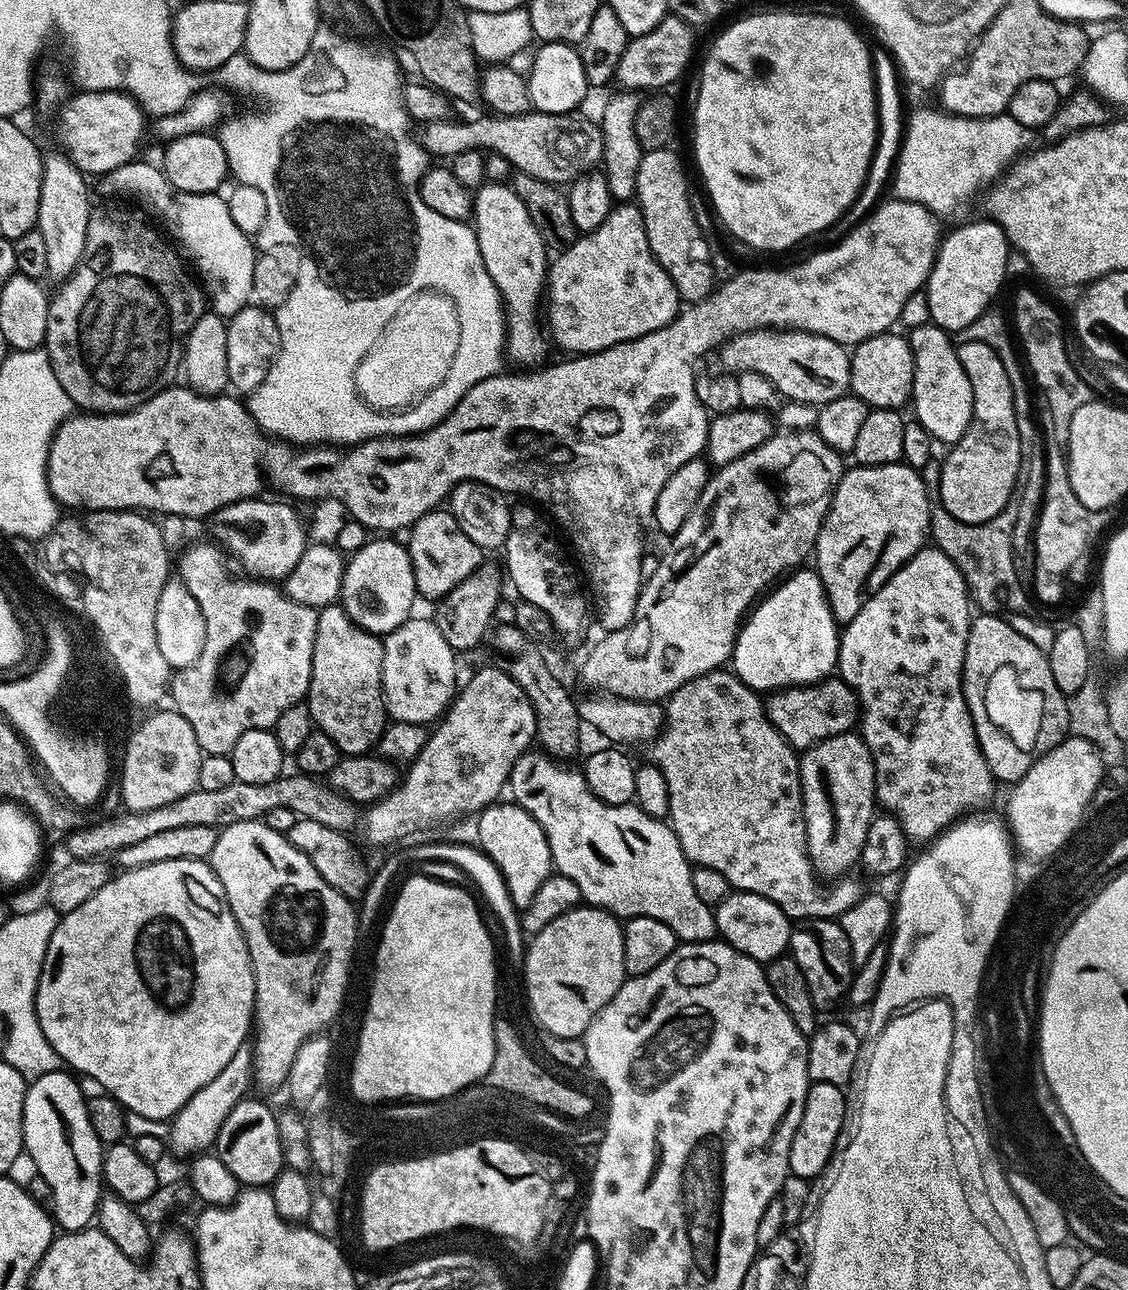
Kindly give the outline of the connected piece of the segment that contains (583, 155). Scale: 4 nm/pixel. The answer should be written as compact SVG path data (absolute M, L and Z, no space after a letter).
M529 110L522 116L497 116L487 114L481 120L472 120L469 124L454 124L453 119L433 120L425 123L422 147L429 157L445 156L451 158L472 149L487 150L489 153L501 155L516 172L525 172L547 184L568 186L584 173L593 171L604 159L604 139L600 133L600 125L595 119L587 120L581 114L563 112L537 112Z

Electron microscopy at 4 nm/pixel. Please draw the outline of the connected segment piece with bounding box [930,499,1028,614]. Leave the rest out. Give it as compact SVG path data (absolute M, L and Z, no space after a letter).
M1011 499L1008 506L994 518L984 524L967 524L954 518L936 502L932 504L930 514L930 540L941 552L946 553L958 566L962 578L966 582L973 605L980 607L984 614L1020 614L1025 611L1028 596L1025 585L1021 584L1014 570L1014 554L1012 553L1012 535L1018 522L1018 506L1020 501Z

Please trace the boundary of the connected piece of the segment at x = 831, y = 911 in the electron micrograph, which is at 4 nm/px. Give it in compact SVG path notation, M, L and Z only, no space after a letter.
M717 670L686 682L667 697L663 705L664 726L650 744L651 763L662 772L666 790L670 790L667 819L689 864L718 870L735 891L753 892L774 902L792 922L839 918L860 900L862 889L858 881L848 880L852 878L833 879L832 888L828 889L819 884L808 853L800 756L768 721L765 701L756 696L757 689L743 684L735 672Z

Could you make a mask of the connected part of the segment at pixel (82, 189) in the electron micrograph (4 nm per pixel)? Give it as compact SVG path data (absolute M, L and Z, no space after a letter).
M56 150L53 156L43 157L42 194L38 202L35 227L46 242L47 279L63 282L76 269L86 246L88 225L88 184L85 173L73 166L63 151Z

